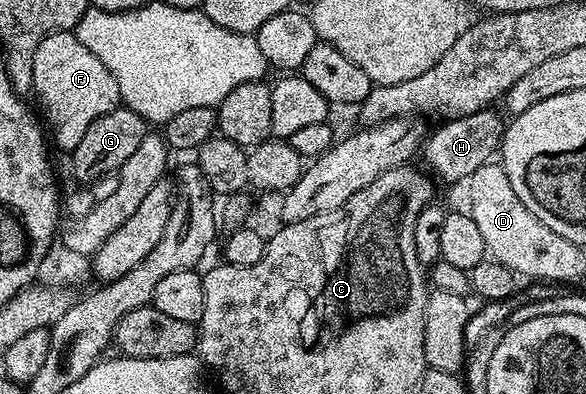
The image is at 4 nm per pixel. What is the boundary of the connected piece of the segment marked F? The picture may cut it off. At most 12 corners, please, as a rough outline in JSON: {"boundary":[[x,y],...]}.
{"boundary":[[71,31],[38,43],[32,90],[67,153],[121,103]]}

